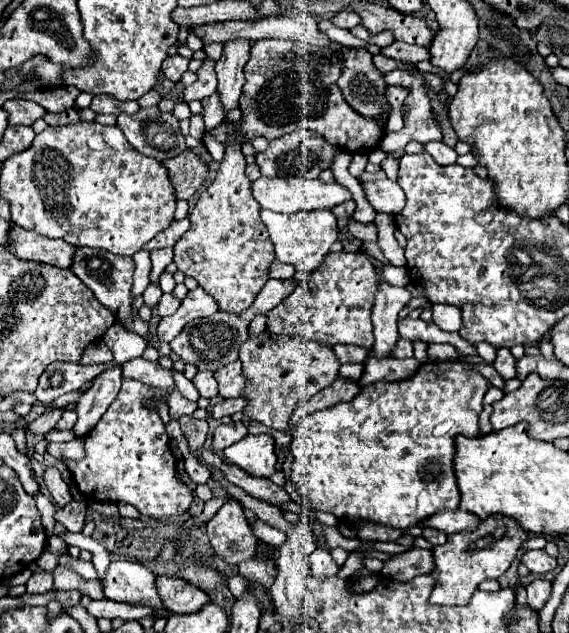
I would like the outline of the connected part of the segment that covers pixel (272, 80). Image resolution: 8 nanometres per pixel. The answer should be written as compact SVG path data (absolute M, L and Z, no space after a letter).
M257 40L251 50L251 58L245 64L247 80L239 98L243 114L241 122L227 124L225 120L221 128L213 130L213 136L221 144L225 144L229 136L235 136L237 142L245 144L257 136L275 140L299 128L309 128L347 152L369 154L379 146L383 128L375 120L357 116L357 112L345 104L337 86L339 74L341 60L325 46L303 46L289 40Z

